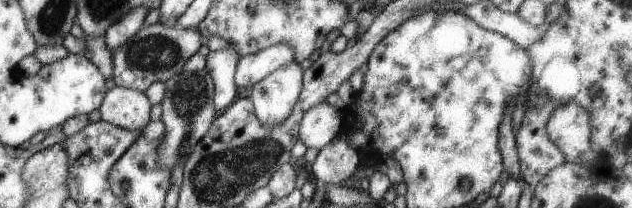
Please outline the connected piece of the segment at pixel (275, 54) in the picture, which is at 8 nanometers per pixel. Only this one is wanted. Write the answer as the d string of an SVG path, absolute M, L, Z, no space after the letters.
M284 43L270 45L261 51L240 56L233 67L235 87L247 87L263 79L274 69L294 60L292 49Z

